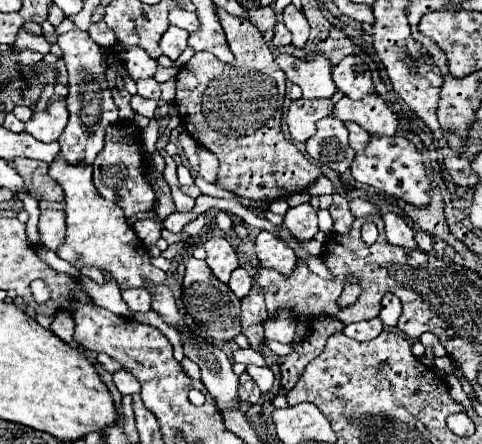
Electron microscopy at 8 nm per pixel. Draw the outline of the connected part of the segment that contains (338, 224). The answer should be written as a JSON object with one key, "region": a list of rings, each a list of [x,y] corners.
{"region":[[[333,194],[333,204],[329,206],[331,218],[333,218],[333,232],[349,232],[351,224],[353,224],[353,214],[349,210],[349,202],[345,196],[341,194]]]}

